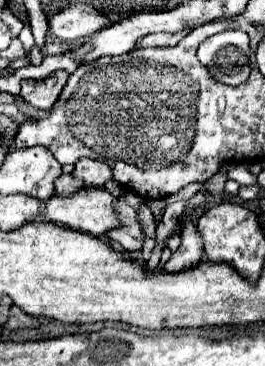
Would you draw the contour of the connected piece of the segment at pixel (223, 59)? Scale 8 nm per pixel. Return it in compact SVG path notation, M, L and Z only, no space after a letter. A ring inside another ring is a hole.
M223 31L205 39L197 57L221 83L241 85L249 79L249 37L243 31Z

